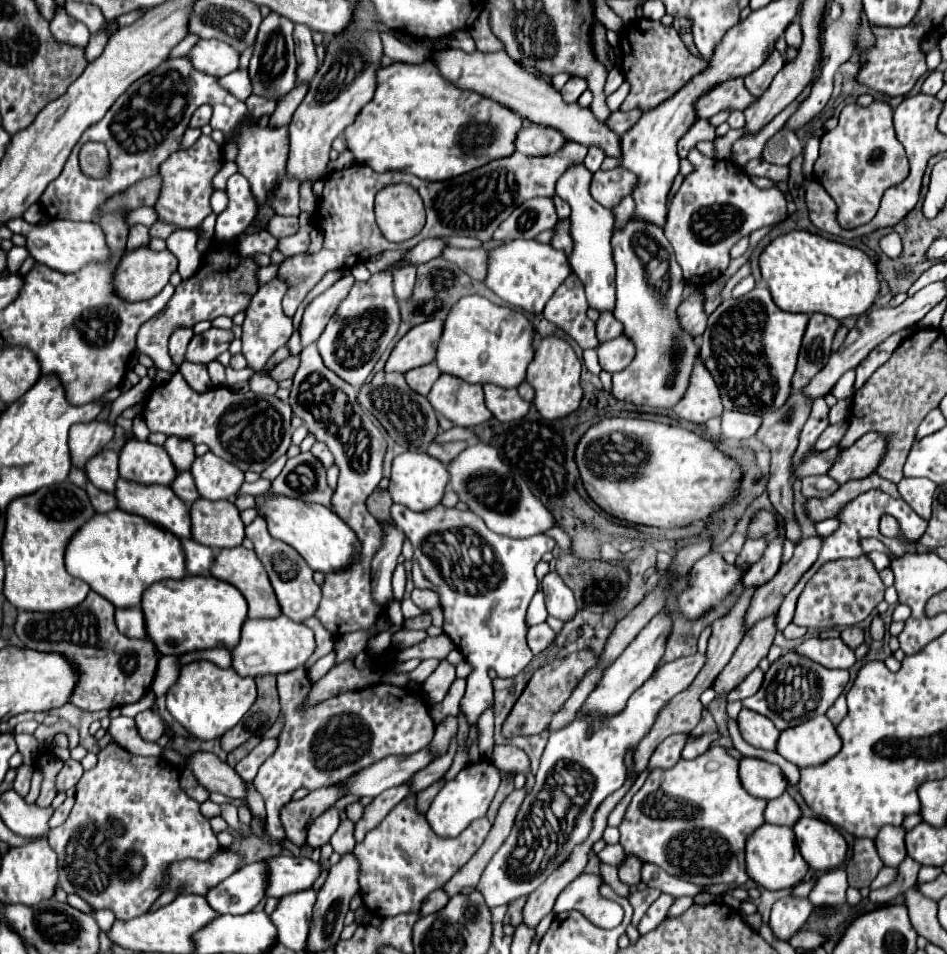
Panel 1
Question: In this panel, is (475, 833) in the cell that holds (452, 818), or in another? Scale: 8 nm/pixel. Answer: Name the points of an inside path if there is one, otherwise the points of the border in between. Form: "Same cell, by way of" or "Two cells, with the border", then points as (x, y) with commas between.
Two cells, with the border (425, 816), (431, 829), (439, 837), (454, 838), (469, 827), (473, 821), (486, 816)

